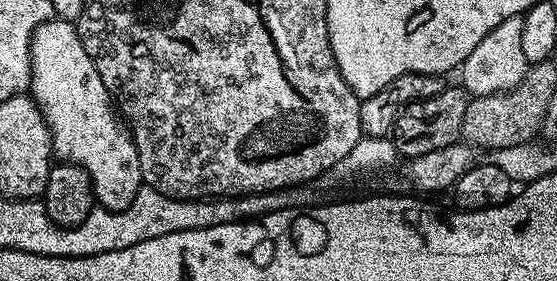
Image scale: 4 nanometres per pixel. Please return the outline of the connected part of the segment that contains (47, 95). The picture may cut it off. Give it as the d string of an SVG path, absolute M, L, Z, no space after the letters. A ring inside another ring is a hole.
M51 18L35 29L29 48L33 74L29 91L49 126L54 156L62 163L79 165L88 173L93 182L93 194L100 206L109 211L125 211L143 186L139 153L128 126L113 102L113 96L103 85L103 77L99 77L99 69L95 69L95 61L87 57L87 49L83 49L76 26L67 19Z

